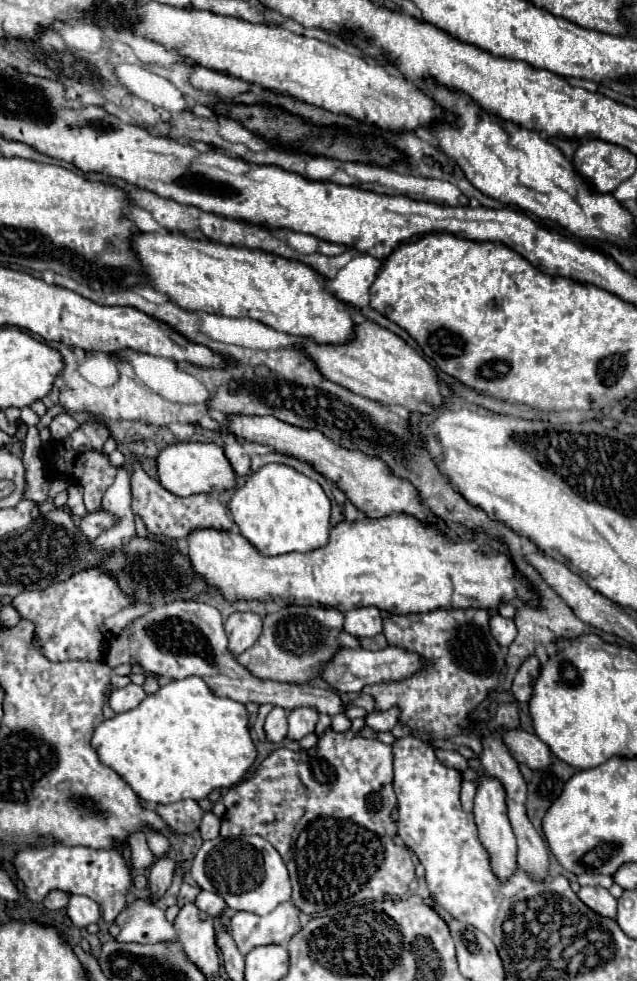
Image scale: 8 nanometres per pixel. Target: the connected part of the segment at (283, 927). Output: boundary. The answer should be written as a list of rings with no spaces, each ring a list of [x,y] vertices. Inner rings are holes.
[[[281,903],[265,917],[237,911],[229,923],[233,941],[243,955],[259,945],[287,945],[299,929],[299,909],[293,903]]]

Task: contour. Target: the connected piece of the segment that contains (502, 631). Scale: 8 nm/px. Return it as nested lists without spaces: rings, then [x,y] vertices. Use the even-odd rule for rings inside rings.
[[[493,615],[491,617],[491,635],[499,641],[501,647],[509,647],[517,635],[515,623],[511,619],[501,617],[501,615]]]

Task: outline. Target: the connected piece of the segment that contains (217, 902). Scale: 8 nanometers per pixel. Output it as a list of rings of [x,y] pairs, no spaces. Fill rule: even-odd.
[[[201,891],[197,895],[197,899],[195,899],[195,905],[201,911],[205,911],[211,917],[217,917],[217,919],[223,917],[225,915],[225,909],[227,909],[227,903],[223,901],[223,897],[219,897],[217,893],[209,893],[209,891]]]

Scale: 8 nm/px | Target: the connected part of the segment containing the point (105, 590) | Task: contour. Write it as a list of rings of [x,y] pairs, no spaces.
[[[89,569],[73,575],[63,583],[55,583],[43,591],[23,591],[13,599],[13,605],[23,619],[37,623],[37,637],[43,647],[43,655],[51,661],[65,659],[89,659],[99,661],[105,657],[107,641],[99,631],[99,623],[109,615],[131,605],[131,601],[121,593],[117,581],[99,571]]]

